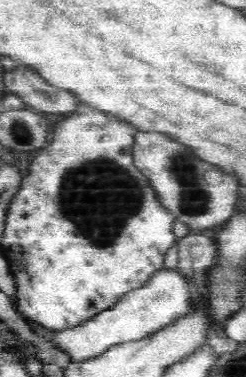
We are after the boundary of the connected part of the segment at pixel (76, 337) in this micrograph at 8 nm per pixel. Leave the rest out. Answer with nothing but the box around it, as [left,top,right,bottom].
[51,269,190,361]

